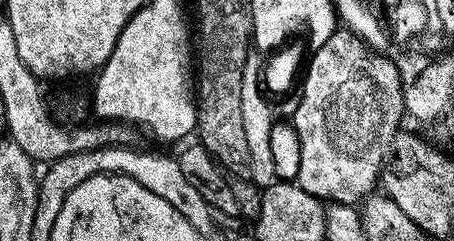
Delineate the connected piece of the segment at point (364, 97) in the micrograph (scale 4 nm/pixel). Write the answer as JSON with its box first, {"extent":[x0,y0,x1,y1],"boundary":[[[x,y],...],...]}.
{"extent":[291,29,407,205],"boundary":[[[346,29],[334,31],[320,49],[312,52],[313,60],[308,60],[303,71],[305,84],[301,83],[299,87],[301,100],[297,103],[297,112],[291,116],[291,122],[299,133],[299,149],[303,153],[295,182],[315,198],[357,205],[378,186],[389,151],[394,147],[393,138],[402,130],[401,118],[405,119],[407,115],[403,71],[388,57],[388,54],[370,50],[364,40]]]}

